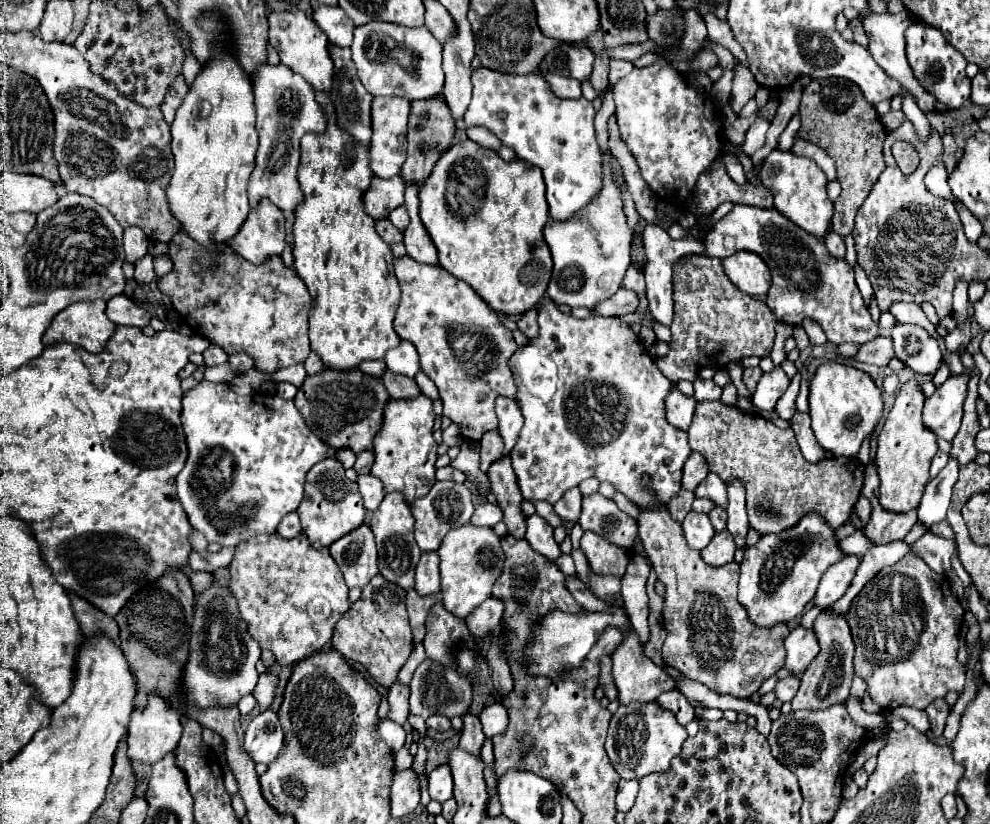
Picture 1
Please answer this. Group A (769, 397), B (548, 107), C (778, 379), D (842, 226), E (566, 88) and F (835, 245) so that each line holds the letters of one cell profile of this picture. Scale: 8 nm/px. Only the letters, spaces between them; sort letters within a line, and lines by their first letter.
A C
B
D
E
F

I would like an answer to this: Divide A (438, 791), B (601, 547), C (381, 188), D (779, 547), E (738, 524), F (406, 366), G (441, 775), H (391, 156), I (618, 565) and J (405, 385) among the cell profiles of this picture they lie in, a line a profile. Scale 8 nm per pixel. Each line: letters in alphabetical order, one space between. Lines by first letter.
A G
B I
C
D
E
F
H
J

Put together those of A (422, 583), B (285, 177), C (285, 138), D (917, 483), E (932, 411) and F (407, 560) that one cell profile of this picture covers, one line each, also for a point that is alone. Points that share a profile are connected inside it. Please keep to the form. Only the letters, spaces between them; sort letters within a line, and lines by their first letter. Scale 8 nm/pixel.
A
B C
D
E
F

